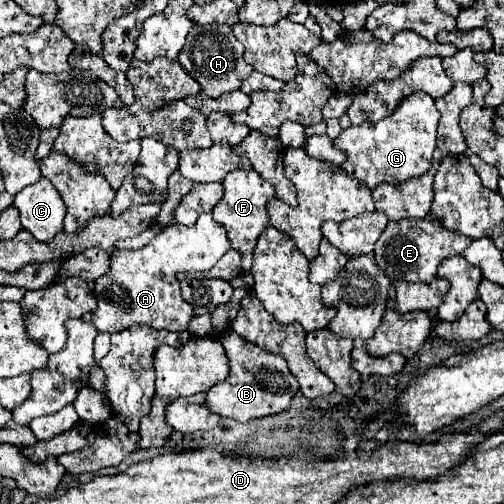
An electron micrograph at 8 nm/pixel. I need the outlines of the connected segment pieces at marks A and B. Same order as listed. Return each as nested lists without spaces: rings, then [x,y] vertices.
[[[201,213],[195,225],[205,225],[199,233],[191,227],[169,225],[165,227],[149,245],[143,249],[119,249],[111,253],[109,271],[95,281],[97,307],[91,311],[91,321],[99,331],[117,333],[133,323],[147,323],[155,329],[165,331],[185,331],[193,307],[183,301],[177,273],[181,271],[209,271],[229,249],[231,243],[219,223],[213,221],[211,213]]]
[[[227,331],[221,335],[221,343],[229,357],[229,375],[225,381],[213,385],[207,391],[209,409],[221,417],[235,419],[239,423],[247,423],[255,417],[267,417],[289,409],[291,399],[299,391],[299,383],[287,367],[287,361],[281,355],[269,353],[235,331]]]

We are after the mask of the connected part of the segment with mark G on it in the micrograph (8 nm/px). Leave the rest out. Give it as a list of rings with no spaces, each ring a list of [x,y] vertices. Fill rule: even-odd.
[[[419,91],[405,97],[397,105],[393,115],[377,123],[365,121],[361,125],[351,125],[349,129],[341,131],[341,135],[333,141],[333,145],[335,149],[347,155],[345,163],[341,165],[343,171],[353,179],[361,179],[369,189],[375,189],[381,183],[391,183],[391,185],[405,183],[429,171],[435,151],[437,123],[439,115],[435,101],[423,91]]]

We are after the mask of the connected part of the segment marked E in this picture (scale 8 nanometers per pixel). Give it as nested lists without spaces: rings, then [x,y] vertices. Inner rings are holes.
[[[429,213],[423,221],[421,219],[401,219],[389,221],[383,235],[375,243],[375,259],[377,265],[389,275],[389,279],[405,279],[405,281],[421,281],[429,283],[437,275],[437,267],[449,255],[463,253],[463,249],[471,243],[469,237],[449,231],[443,223]]]

